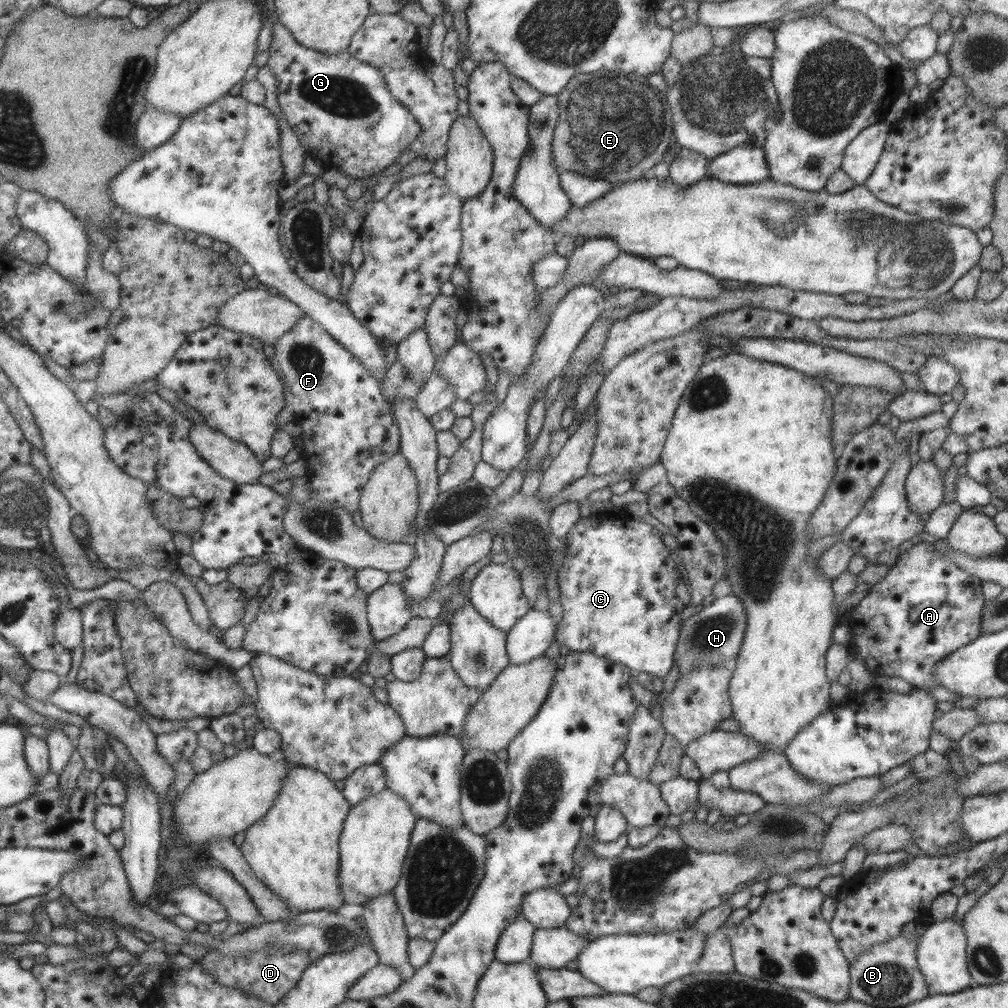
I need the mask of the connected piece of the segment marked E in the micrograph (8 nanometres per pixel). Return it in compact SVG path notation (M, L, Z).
M593 72L593 73L581 73L575 74L567 84L565 88L556 95L556 101L558 106L558 117L556 118L555 126L553 127L552 142L551 142L551 157L554 164L558 169L565 169L575 171L585 177L592 177L595 179L601 179L608 183L623 184L626 181L639 180L641 177L651 173L651 170L655 164L659 163L665 157L665 153L668 150L669 138L672 135L672 118L670 108L665 102L665 97L660 95L655 89L651 88L648 84L646 77L637 75L634 72L629 75L625 72Z

